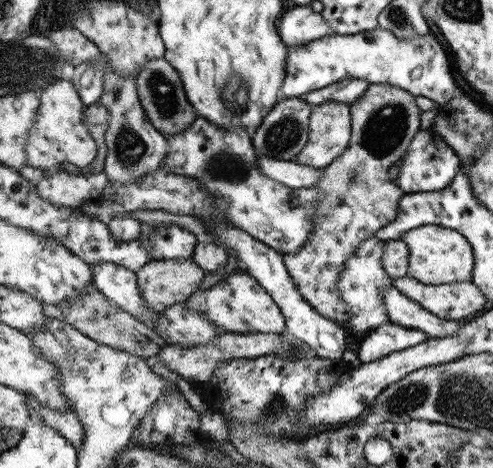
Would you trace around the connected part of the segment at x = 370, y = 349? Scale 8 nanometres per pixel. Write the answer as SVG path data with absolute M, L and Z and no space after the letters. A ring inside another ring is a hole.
M388 321L363 337L358 357L361 363L369 363L428 339L429 336L422 330L403 327Z

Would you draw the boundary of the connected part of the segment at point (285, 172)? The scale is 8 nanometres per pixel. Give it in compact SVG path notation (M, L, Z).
M256 149L254 153L258 157L256 163L266 177L276 179L290 188L312 187L316 181L320 181L324 171L324 168L312 168L293 161L268 158L259 154Z

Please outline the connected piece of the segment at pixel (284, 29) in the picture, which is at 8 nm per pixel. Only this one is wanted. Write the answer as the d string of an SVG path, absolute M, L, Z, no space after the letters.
M300 5L282 15L281 35L286 46L304 45L318 38L332 35L333 27L311 5Z

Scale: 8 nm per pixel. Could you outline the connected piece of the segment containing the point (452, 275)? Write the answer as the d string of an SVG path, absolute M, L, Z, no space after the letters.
M422 225L410 229L401 238L408 246L408 277L427 285L468 281L474 268L471 244L457 230L440 225Z

